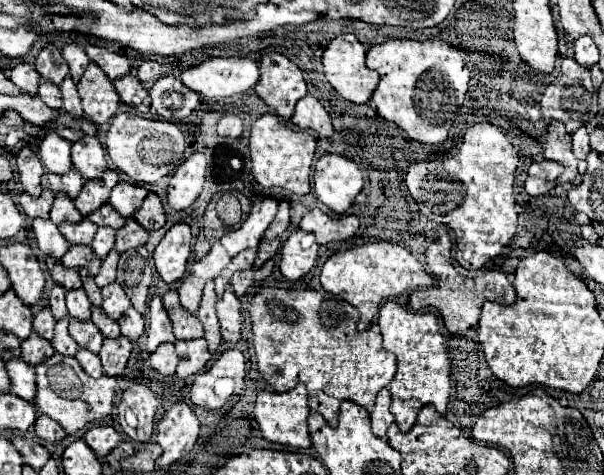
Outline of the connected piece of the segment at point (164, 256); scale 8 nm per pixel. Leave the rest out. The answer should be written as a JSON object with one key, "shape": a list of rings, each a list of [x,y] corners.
{"shape":[[[174,225],[154,249],[154,265],[164,283],[176,283],[184,277],[190,257],[190,227]]]}

